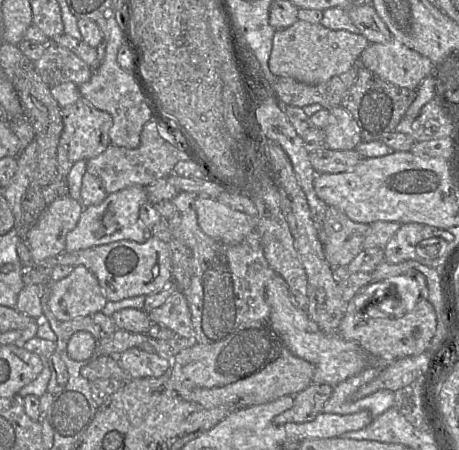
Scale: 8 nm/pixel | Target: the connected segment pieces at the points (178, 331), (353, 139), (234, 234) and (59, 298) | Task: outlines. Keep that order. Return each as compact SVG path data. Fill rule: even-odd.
M176 290L160 307L149 314L152 322L157 322L171 329L186 344L193 344L194 329L189 304L183 292Z
M342 106L330 109L324 131L329 150L352 150L362 142L358 124Z
M197 196L195 210L201 230L224 244L237 245L256 230L256 218L214 198Z
M75 266L72 272L60 281L50 282L46 286L48 305L53 315L61 321L70 321L79 317L92 316L102 311L107 303L97 277L85 266Z

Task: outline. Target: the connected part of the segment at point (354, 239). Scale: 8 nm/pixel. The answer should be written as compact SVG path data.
M336 207L328 208L319 238L332 267L347 267L363 250L369 226L370 224L352 221Z

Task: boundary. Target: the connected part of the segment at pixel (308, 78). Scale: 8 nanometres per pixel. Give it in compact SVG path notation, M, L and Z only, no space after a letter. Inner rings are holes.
M298 20L286 29L275 31L269 58L269 69L276 77L288 77L309 85L321 84L356 66L362 52L369 44L369 41L361 34L351 33L346 30L331 30L325 28L322 24L312 24Z

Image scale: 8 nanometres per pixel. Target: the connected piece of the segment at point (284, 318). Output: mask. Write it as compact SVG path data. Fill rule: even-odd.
M277 273L268 281L265 290L266 301L270 306L269 322L273 330L280 336L289 351L295 356L304 359L315 366L312 383L329 384L336 386L351 376L360 373L363 369L373 364L374 361L360 345L345 340L338 331L335 333L324 333L317 324L312 321L306 310L299 309L294 303L285 280Z

